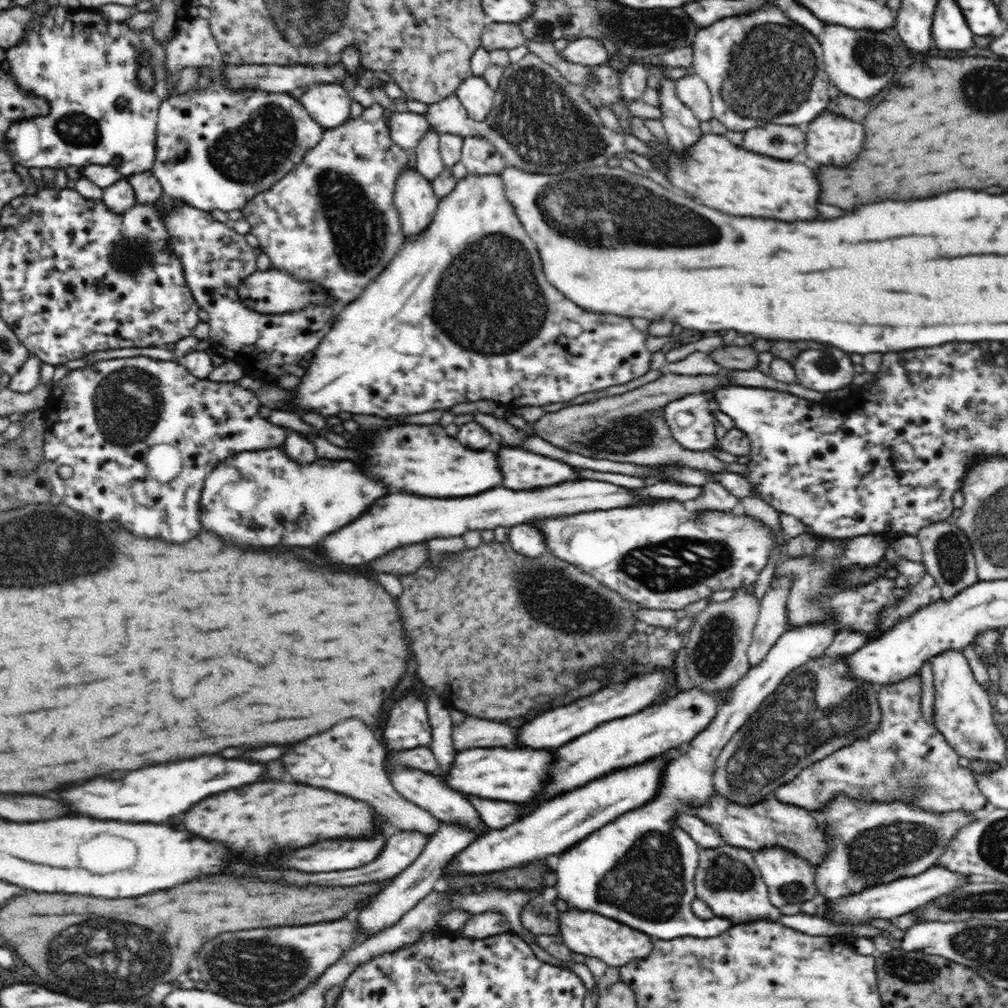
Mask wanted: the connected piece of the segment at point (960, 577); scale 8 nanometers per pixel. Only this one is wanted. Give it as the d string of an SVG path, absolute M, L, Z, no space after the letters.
M936 521L926 525L916 532L916 538L920 541L922 549L921 561L925 564L927 572L936 579L941 588L941 598L951 599L963 588L976 584L978 573L974 553L966 536L954 522Z

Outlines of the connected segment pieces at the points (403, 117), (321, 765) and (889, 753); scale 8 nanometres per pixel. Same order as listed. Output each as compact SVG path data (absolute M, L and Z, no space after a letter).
M396 111L386 122L389 123L390 139L410 151L413 151L422 140L422 136L432 129L424 114L412 111Z
M348 718L332 726L328 732L316 734L300 742L298 746L292 746L282 760L288 772L298 782L316 788L328 788L346 794L354 800L362 800L368 806L372 806L372 809L376 810L376 815L380 815L394 831L421 832L431 837L437 832L441 822L396 791L384 770L386 753L387 750L378 742L370 726L366 726L360 718Z
M914 673L914 678L906 678L897 684L883 685L879 688L878 703L882 711L882 720L864 740L856 740L850 746L844 746L822 760L813 762L790 782L775 790L774 798L784 804L796 804L808 811L820 810L830 804L836 794L846 794L848 798L864 802L906 802L934 815L946 815L955 811L964 813L981 812L988 803L976 783L975 767L962 767L958 763L959 755L948 745L943 734L922 716L921 674Z

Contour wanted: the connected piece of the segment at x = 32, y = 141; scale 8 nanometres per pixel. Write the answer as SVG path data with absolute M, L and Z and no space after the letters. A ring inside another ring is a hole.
M58 4L56 6L50 6L45 15L40 15L40 13L35 11L34 18L32 18L32 20L28 22L28 26L26 26L26 36L20 40L18 46L6 49L5 55L10 64L9 73L14 77L19 90L43 98L48 103L49 111L48 114L45 115L14 121L6 131L5 138L7 147L5 149L13 162L15 162L17 168L22 172L25 172L29 168L55 168L57 170L59 168L68 168L68 166L78 166L82 169L89 165L100 165L114 167L116 171L123 174L126 178L136 173L151 171L153 162L155 161L155 132L157 129L156 125L160 103L164 99L172 96L172 90L174 89L168 87L166 83L165 44L166 42L157 42L153 37L151 30L148 28L146 28L146 30L134 30L125 22L117 23L116 21L108 21L105 18L102 18L100 13L96 14L96 10L94 11L94 14L92 14L92 12L76 12L76 14L72 12L72 14L70 14L70 10L66 10L66 8ZM142 52L143 54L147 54L147 58L149 58L147 65L151 68L155 78L155 85L151 91L150 89L147 91L146 89L142 89L140 79L138 79L138 68L140 68L140 61L138 60L140 60ZM120 97L124 97L127 101L126 107L123 109L118 109L116 106L116 100Z

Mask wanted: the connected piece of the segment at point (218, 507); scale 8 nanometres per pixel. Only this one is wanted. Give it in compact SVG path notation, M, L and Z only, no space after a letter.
M284 448L254 449L239 452L222 459L204 480L201 490L200 522L204 530L218 534L226 544L250 550L254 546L312 546L324 536L340 530L354 522L366 512L378 498L386 496L388 488L368 474L364 474L350 460L324 460L318 458L314 464L300 464L286 456Z

